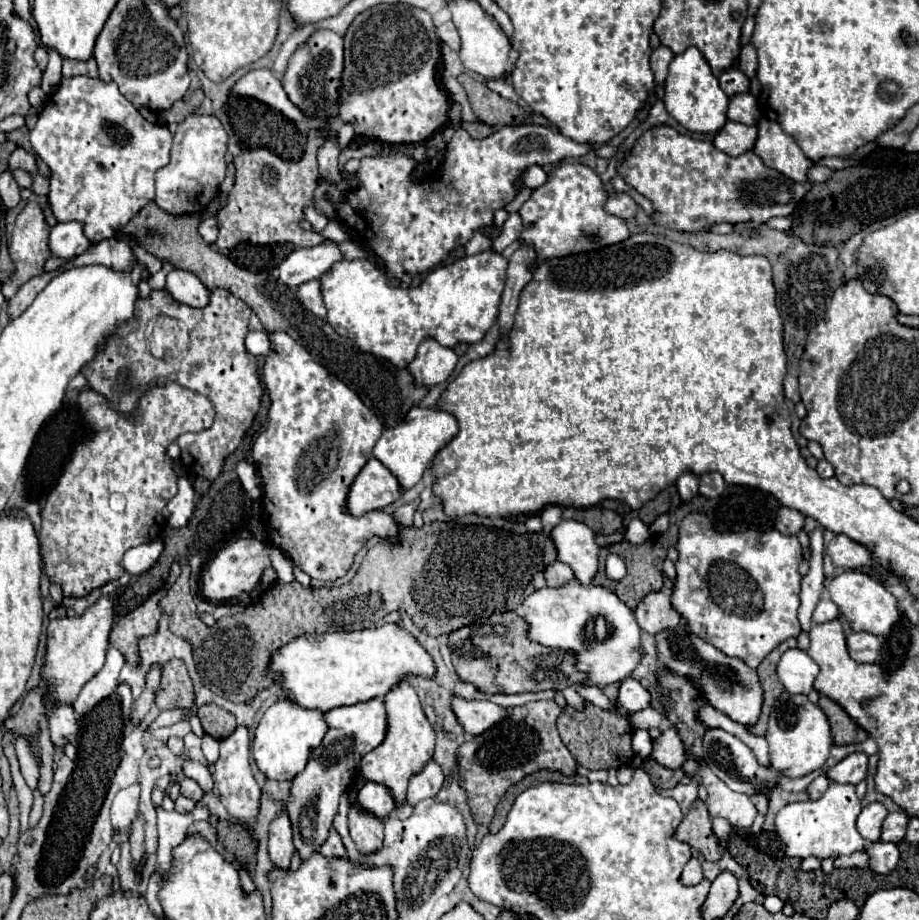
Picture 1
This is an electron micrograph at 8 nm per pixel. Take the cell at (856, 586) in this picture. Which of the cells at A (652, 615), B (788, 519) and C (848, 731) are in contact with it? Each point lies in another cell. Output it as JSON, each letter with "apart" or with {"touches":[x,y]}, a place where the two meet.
{"A":"apart","B":"apart","C":"apart"}

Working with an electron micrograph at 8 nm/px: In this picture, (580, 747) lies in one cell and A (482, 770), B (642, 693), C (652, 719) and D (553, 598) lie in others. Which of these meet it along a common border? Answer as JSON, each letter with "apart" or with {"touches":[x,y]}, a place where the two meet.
{"A":{"touches":[562,740]},"B":{"touches":[618,700]},"C":{"touches":[631,721]},"D":{"touches":[611,683]}}

